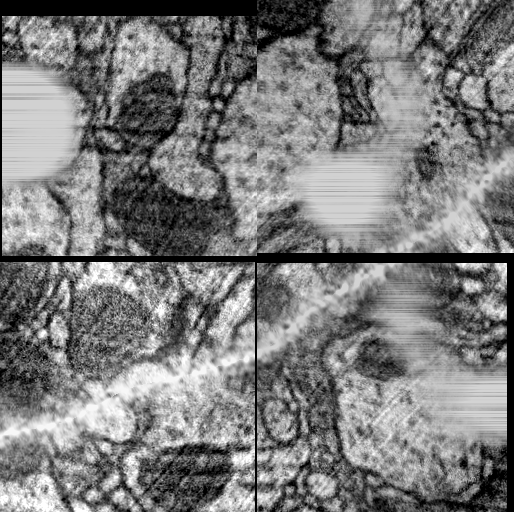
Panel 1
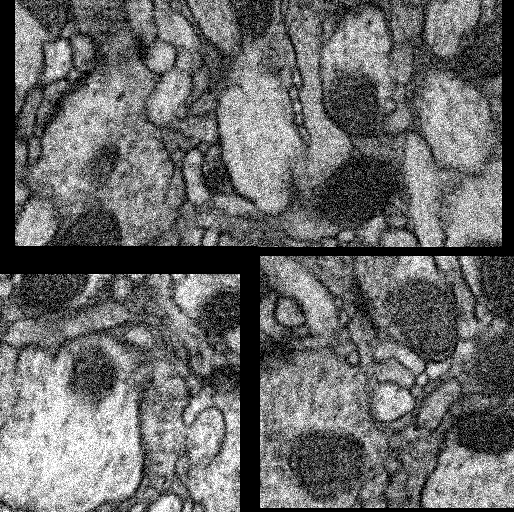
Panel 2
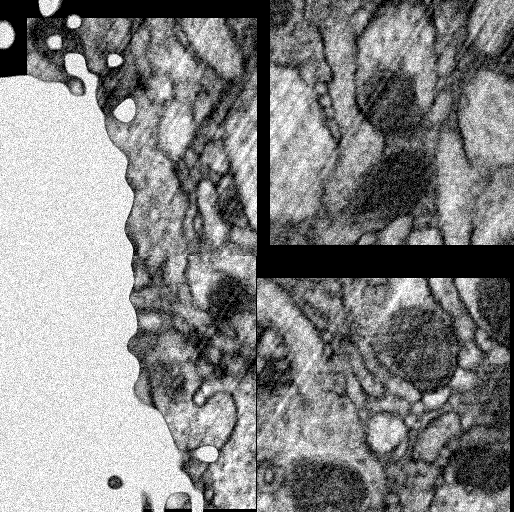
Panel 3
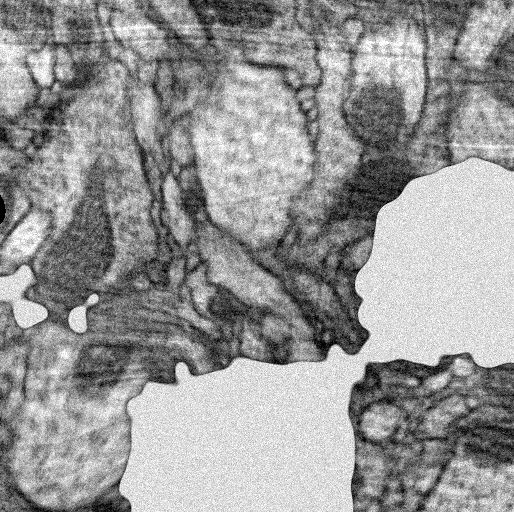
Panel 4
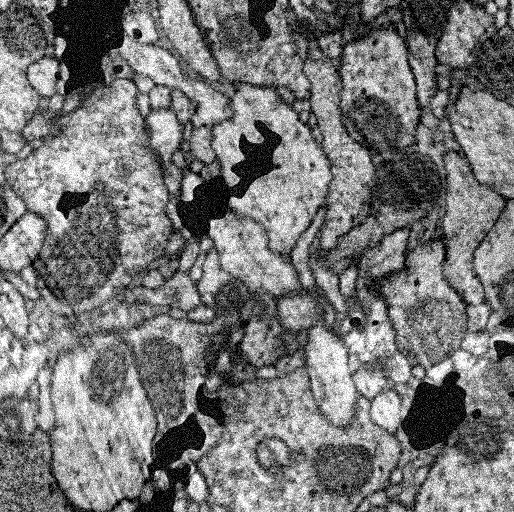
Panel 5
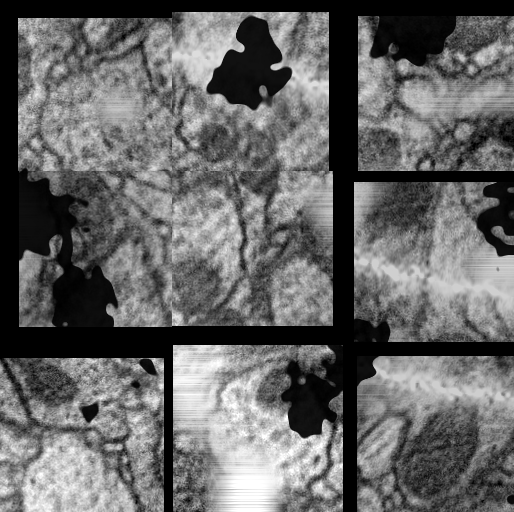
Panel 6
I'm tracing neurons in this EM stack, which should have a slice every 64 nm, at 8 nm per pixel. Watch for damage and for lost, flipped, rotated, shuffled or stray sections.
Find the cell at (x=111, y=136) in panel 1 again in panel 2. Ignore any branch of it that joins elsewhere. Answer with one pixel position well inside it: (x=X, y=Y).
(x=398, y=123)

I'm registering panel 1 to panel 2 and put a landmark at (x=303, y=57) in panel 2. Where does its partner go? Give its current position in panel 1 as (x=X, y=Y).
(x=205, y=66)

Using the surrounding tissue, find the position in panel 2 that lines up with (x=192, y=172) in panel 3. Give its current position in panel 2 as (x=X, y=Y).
(x=181, y=143)

